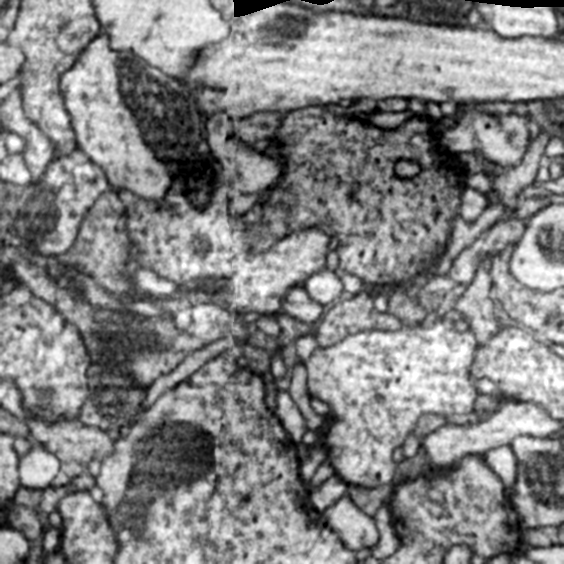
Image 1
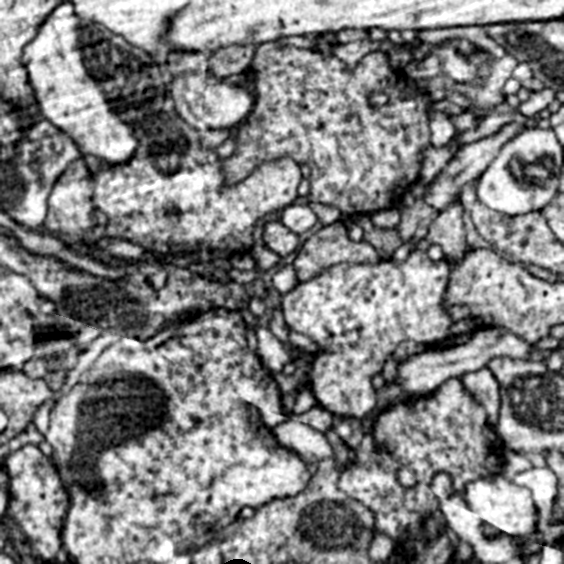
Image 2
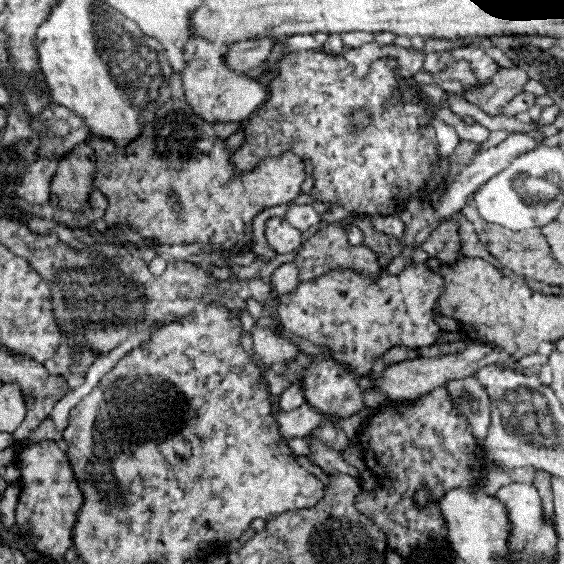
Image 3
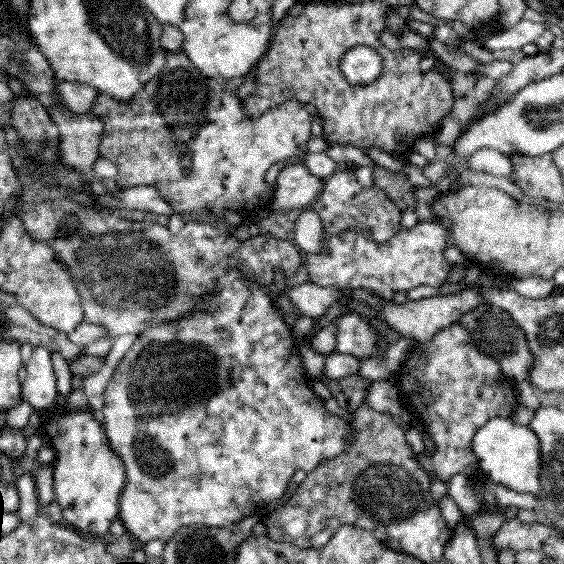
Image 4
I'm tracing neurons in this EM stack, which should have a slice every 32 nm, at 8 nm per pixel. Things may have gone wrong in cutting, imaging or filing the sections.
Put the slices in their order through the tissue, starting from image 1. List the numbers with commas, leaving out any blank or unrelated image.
1, 2, 3, 4

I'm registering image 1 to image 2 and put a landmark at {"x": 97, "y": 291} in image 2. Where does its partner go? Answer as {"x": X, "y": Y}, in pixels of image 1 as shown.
{"x": 123, "y": 322}

